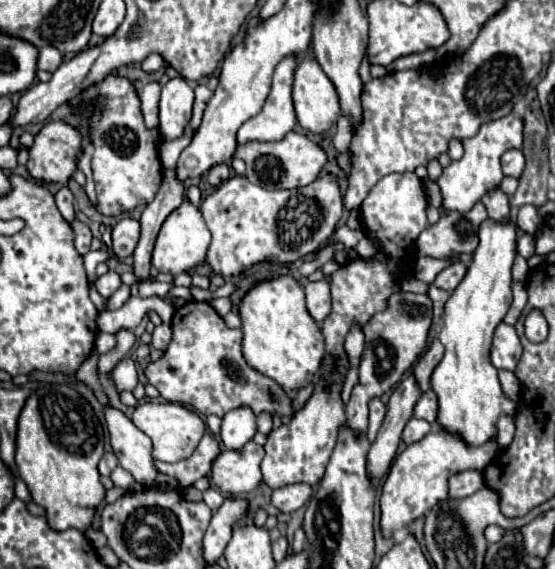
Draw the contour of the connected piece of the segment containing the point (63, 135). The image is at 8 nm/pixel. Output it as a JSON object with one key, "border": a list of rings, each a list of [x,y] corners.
{"border":[[[48,121],[34,137],[34,145],[28,151],[30,151],[30,159],[26,163],[26,169],[34,181],[68,183],[68,179],[78,169],[78,159],[82,155],[82,135],[76,127],[72,127],[64,121]]]}

